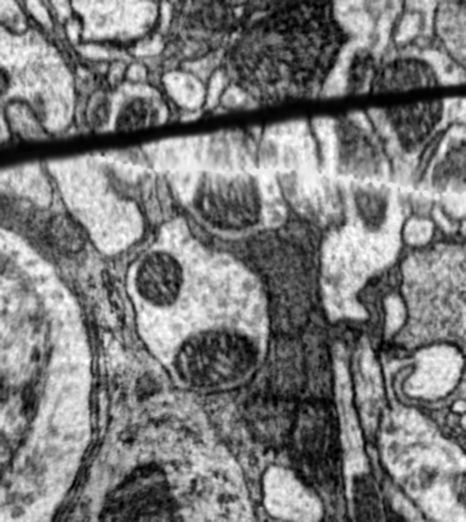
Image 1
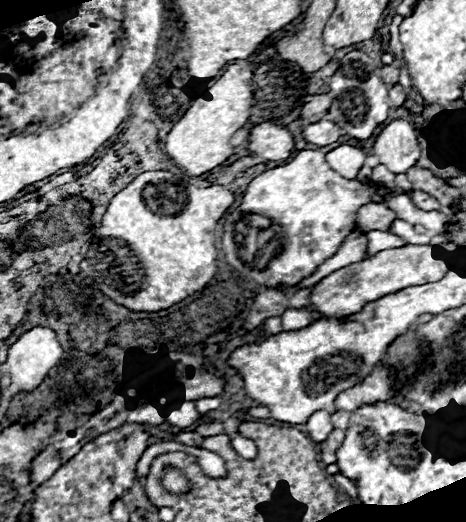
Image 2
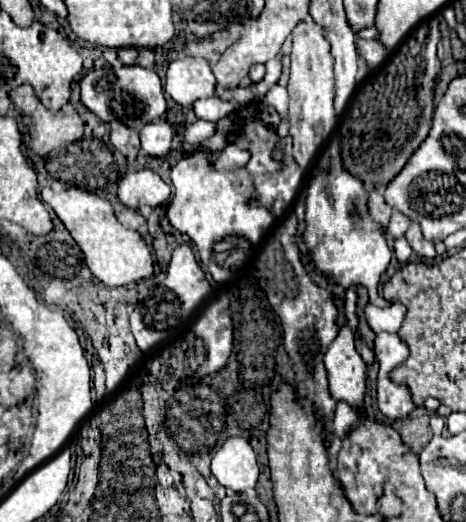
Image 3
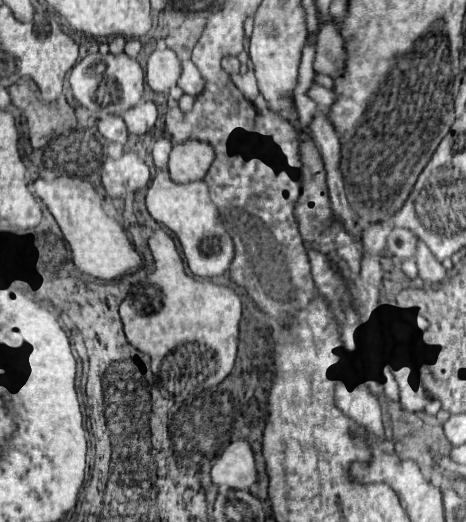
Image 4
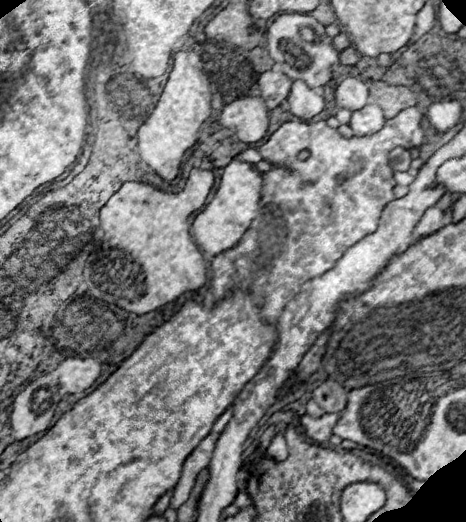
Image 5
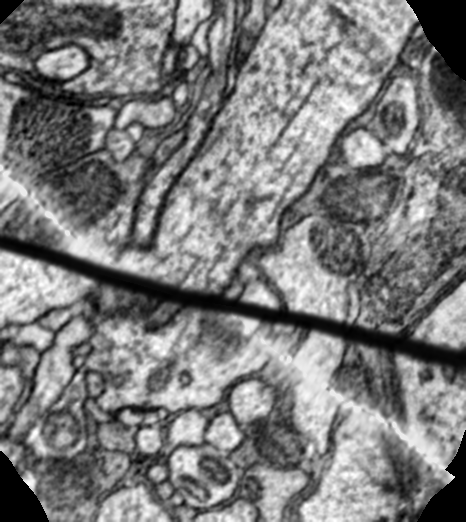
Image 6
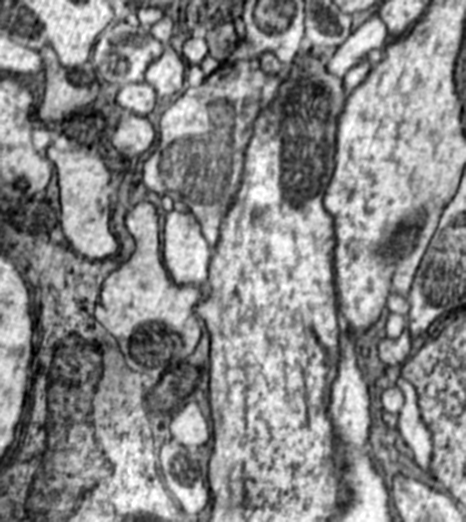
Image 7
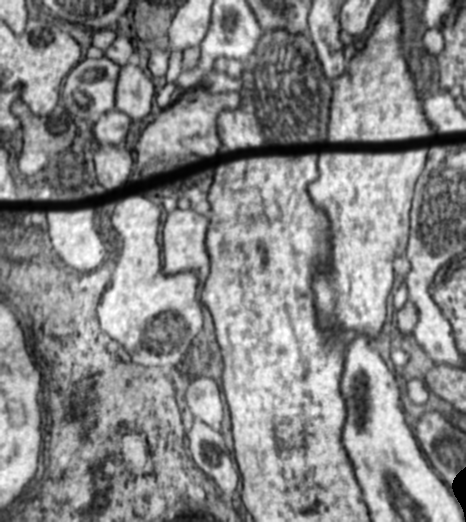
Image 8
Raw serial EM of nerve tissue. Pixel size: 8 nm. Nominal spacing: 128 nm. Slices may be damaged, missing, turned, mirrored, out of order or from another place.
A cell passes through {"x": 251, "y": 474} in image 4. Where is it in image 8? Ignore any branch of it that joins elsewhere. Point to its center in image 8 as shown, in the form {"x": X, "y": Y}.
{"x": 204, "y": 397}

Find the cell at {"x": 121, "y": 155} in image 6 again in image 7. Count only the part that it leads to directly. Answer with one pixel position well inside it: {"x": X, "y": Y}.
{"x": 396, "y": 303}

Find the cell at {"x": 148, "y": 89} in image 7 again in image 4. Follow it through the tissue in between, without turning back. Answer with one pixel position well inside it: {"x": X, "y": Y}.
{"x": 113, "y": 128}

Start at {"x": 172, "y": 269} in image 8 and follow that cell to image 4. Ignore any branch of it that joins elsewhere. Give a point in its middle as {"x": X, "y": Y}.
{"x": 188, "y": 211}

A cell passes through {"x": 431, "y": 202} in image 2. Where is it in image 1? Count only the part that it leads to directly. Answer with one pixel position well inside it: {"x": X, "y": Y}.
{"x": 235, "y": 96}

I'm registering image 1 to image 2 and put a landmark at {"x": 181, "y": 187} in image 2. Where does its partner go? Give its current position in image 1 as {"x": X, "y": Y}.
{"x": 147, "y": 257}

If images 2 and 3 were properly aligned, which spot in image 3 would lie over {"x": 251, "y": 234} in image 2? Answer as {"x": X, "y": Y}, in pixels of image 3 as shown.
{"x": 235, "y": 248}

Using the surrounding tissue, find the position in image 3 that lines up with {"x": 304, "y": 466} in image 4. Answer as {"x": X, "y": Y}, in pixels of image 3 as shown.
{"x": 295, "y": 458}

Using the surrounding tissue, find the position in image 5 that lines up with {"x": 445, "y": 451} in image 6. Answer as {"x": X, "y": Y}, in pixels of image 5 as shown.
{"x": 47, "y": 28}

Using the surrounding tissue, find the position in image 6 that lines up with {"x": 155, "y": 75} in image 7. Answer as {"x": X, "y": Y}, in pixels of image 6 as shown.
{"x": 193, "y": 445}

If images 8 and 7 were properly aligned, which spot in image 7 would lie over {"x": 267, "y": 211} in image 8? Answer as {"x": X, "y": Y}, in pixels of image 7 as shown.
{"x": 264, "y": 242}

